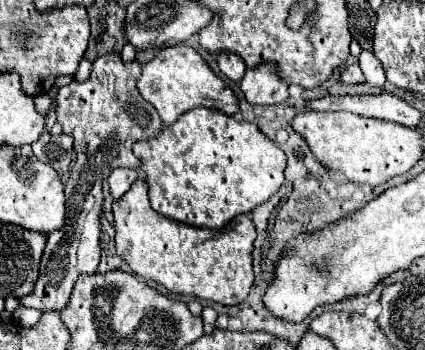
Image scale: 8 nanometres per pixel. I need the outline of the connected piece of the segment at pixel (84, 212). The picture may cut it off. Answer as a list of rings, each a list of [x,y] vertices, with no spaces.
[[[105,53],[93,61],[93,73],[87,81],[73,81],[57,93],[57,123],[61,123],[65,135],[75,139],[77,163],[65,183],[65,227],[49,235],[35,291],[33,295],[21,299],[25,307],[43,311],[63,309],[77,277],[97,271],[101,251],[99,235],[103,217],[103,181],[115,167],[139,169],[141,159],[133,155],[133,143],[153,139],[163,131],[163,121],[155,107],[147,103],[135,87],[141,77],[141,67],[143,65],[139,61],[125,63],[119,53]]]

